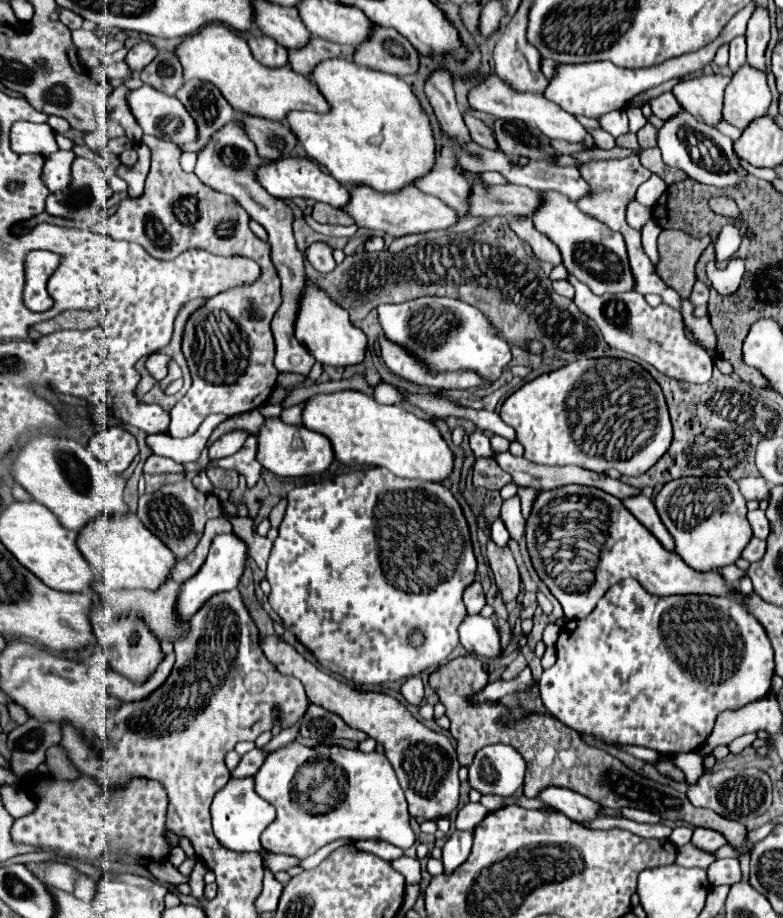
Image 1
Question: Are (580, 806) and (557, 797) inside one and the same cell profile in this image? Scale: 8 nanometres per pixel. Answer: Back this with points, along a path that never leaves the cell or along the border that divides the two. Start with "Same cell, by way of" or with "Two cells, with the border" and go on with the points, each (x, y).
Same cell, by way of (571, 798)

